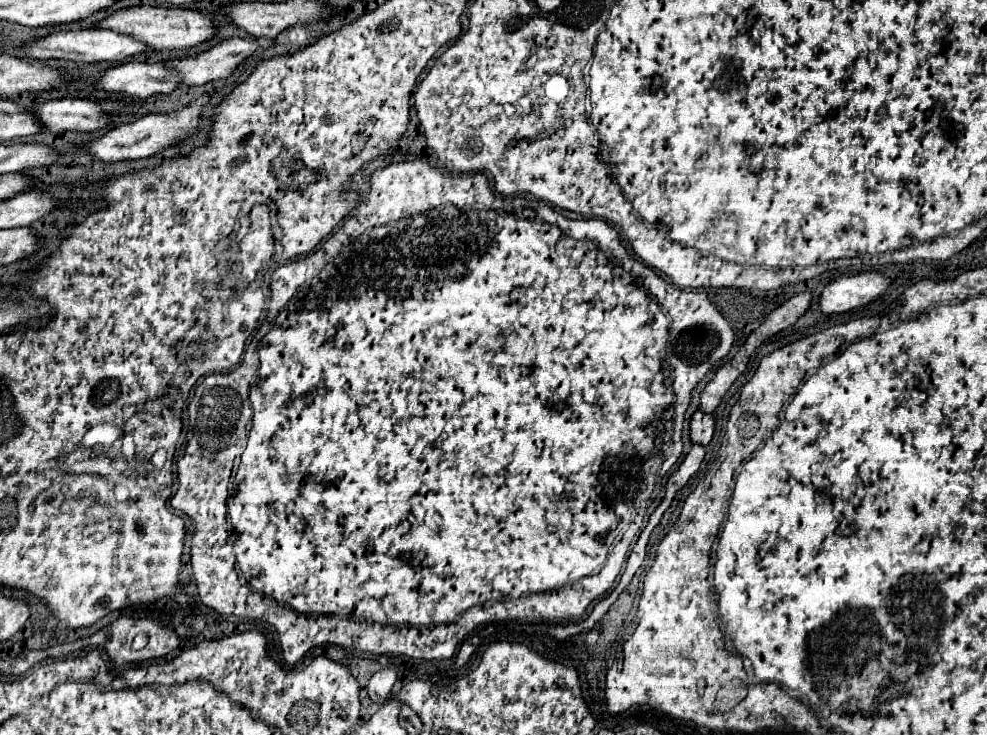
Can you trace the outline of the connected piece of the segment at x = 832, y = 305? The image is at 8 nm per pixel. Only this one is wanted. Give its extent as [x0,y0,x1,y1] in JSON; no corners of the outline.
[818,273,888,313]

